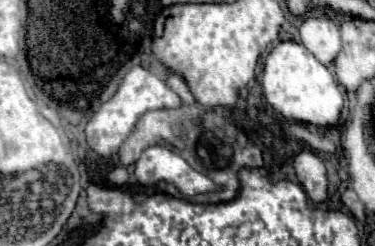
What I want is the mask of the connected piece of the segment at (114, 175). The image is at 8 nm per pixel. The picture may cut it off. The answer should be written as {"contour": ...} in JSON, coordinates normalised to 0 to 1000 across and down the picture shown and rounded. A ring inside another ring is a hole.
{"contour":[[[304,679],[293,703],[288,703],[288,736],[299,744],[299,752],[331,752],[336,736],[341,736],[341,695],[336,695],[336,679]]]}

